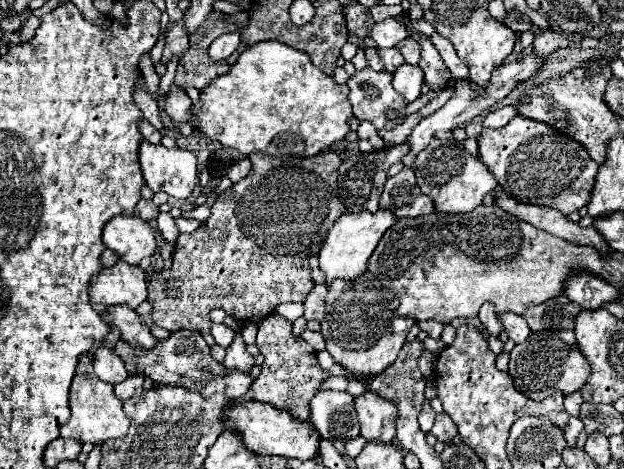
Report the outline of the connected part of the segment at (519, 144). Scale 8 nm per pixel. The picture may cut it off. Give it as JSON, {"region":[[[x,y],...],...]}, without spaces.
{"region":[[[517,114],[503,128],[485,128],[477,142],[481,162],[497,176],[501,190],[517,202],[549,206],[563,214],[577,212],[589,202],[599,166],[589,158],[585,146],[571,140],[567,134],[553,130],[549,124],[533,122],[531,118],[521,118],[521,114]]]}

